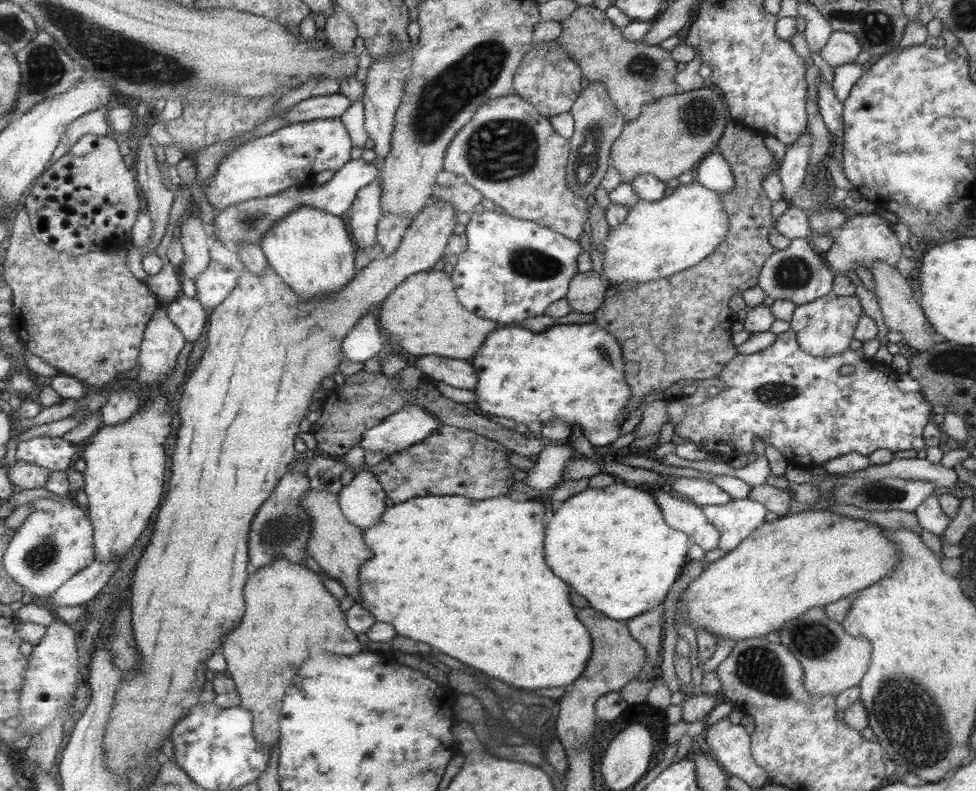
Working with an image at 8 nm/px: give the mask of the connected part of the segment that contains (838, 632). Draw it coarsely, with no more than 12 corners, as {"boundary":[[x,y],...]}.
{"boundary":[[813,608],[779,629],[811,696],[859,686],[871,661]]}

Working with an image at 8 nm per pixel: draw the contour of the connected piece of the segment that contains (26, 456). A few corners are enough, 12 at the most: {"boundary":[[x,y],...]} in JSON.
{"boundary":[[64,437],[18,443],[17,458],[69,471],[80,454]]}

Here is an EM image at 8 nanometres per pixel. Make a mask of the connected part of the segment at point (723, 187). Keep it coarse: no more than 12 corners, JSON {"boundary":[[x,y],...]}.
{"boundary":[[719,152],[701,159],[696,182],[709,191],[731,192],[730,166]]}

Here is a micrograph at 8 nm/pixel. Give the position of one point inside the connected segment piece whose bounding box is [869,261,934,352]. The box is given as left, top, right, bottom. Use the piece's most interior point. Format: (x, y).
(898, 304)

